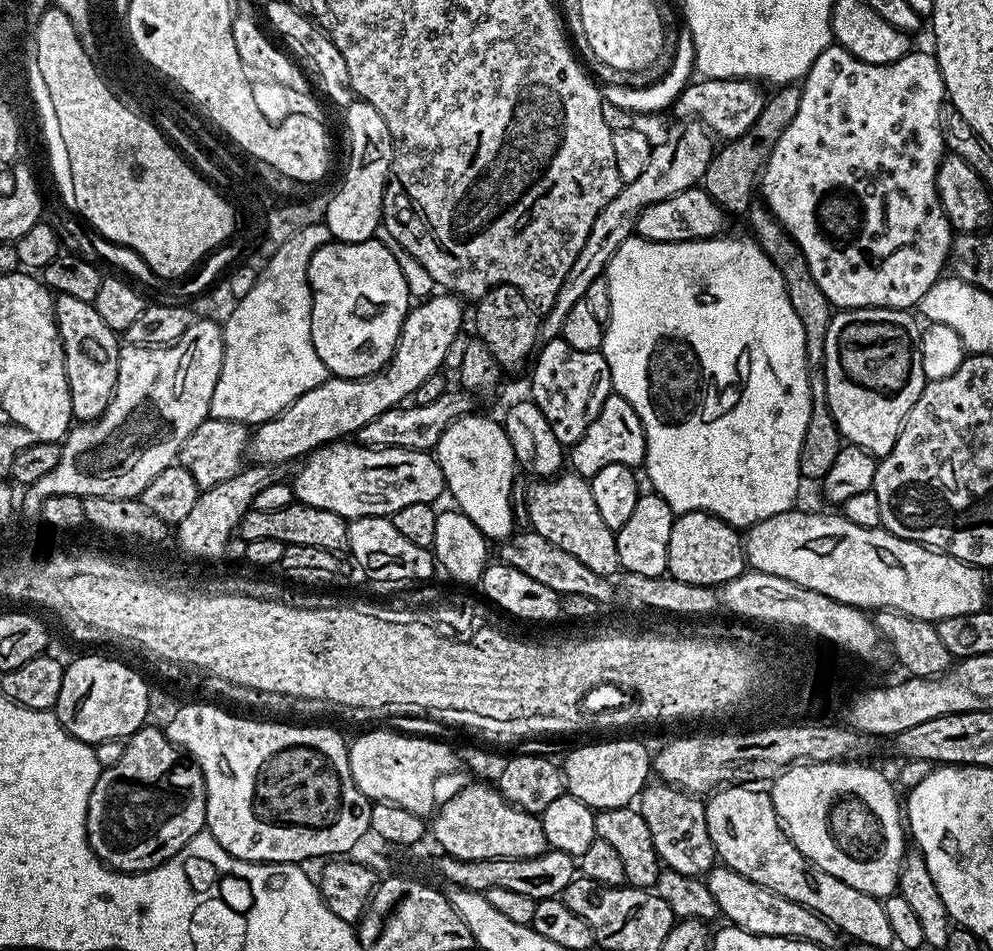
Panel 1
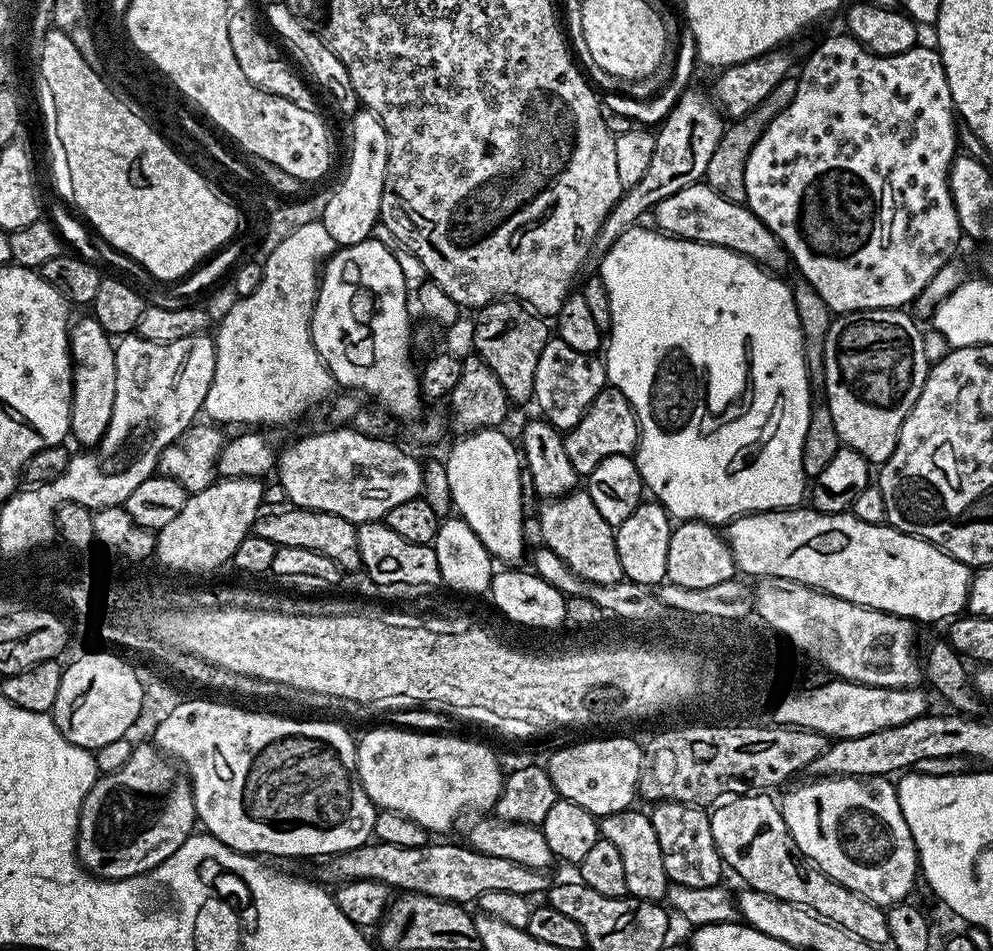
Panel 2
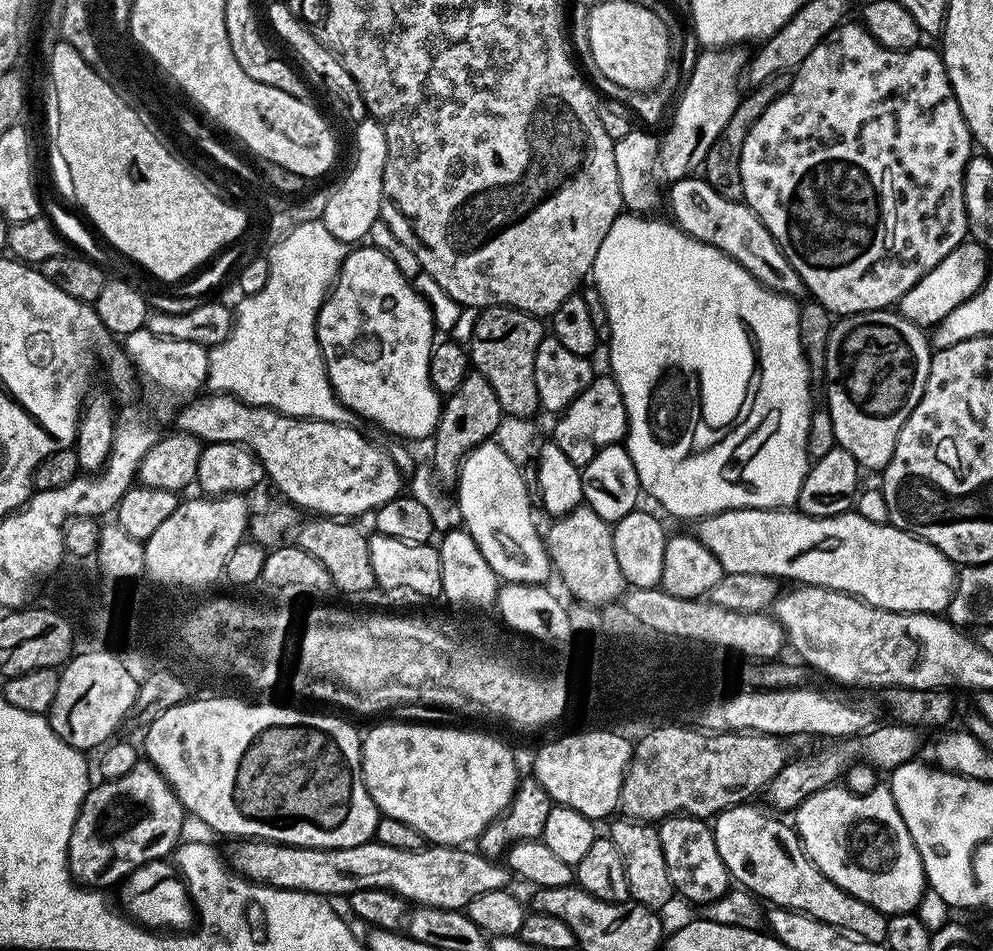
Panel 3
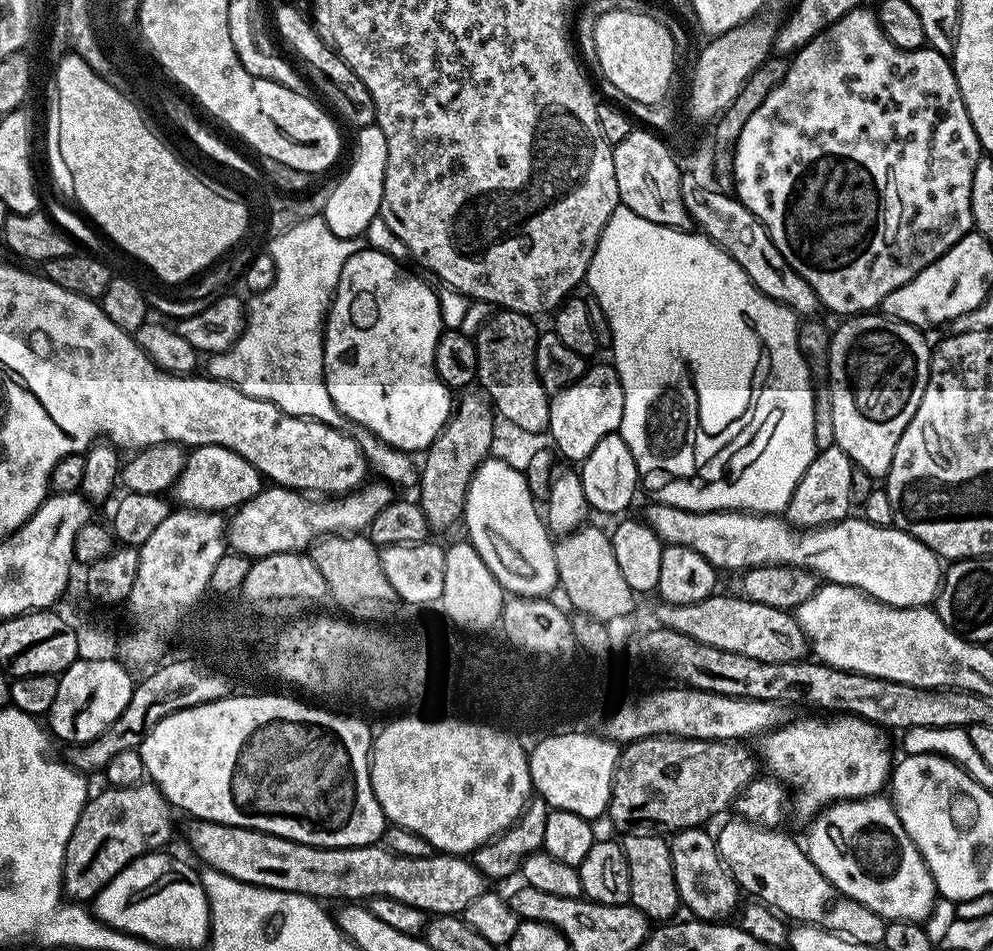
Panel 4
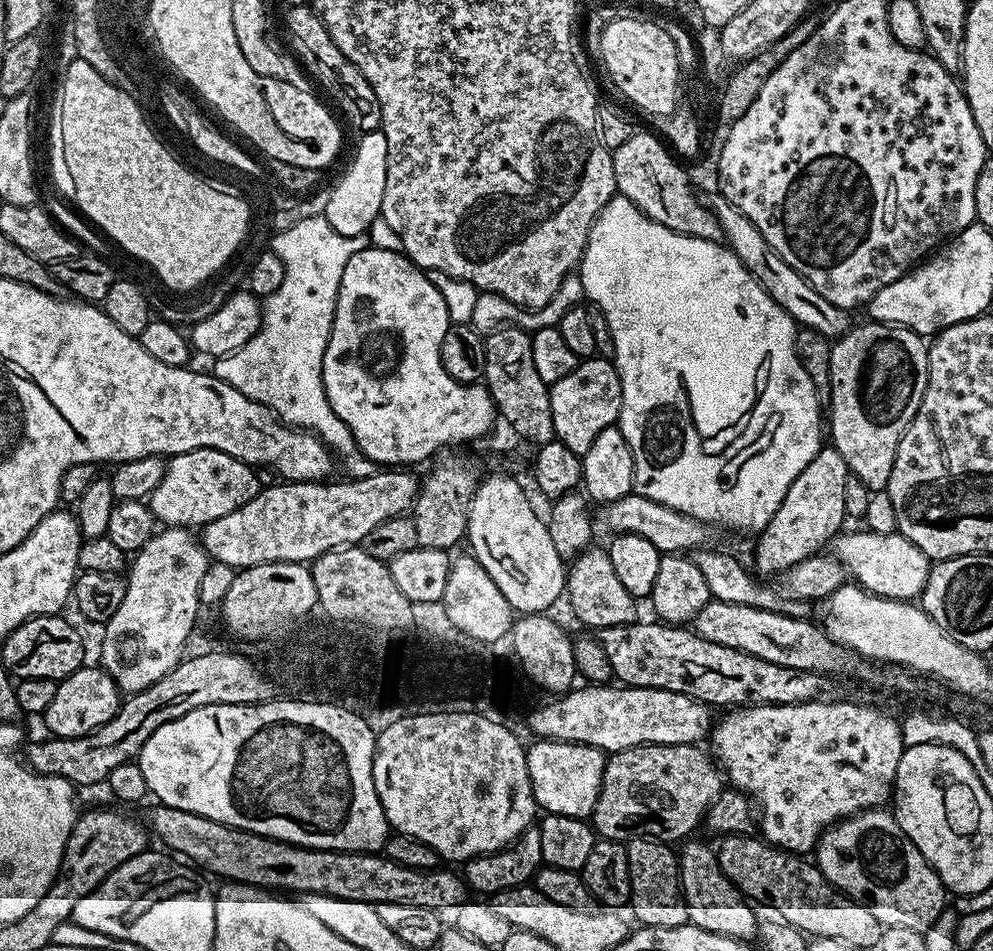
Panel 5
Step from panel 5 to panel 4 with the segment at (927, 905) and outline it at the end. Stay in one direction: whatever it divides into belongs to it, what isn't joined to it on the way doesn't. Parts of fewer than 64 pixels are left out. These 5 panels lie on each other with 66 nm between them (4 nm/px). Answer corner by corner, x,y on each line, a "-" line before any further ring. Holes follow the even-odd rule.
877,794
862,800
842,800
829,804
823,812
816,813
807,828
807,854
814,862
814,866
818,866
818,870
822,870
825,878
838,891
854,898
854,902
862,902
862,906
874,910
874,914
884,917
885,921
915,920
923,922
927,920
930,910
936,905
938,899
936,883
926,862
920,856
920,851
906,834
891,799

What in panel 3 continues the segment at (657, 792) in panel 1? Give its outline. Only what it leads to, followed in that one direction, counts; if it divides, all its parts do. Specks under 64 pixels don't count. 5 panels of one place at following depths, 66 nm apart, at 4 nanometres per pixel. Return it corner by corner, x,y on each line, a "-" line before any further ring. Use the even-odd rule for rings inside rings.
667,816
659,821
658,831
662,842
662,855
666,857
666,871
670,873
670,882
677,897
685,896
692,904
705,906
722,898
730,889
728,868
722,862
722,854
718,854
714,834
707,819
699,816

